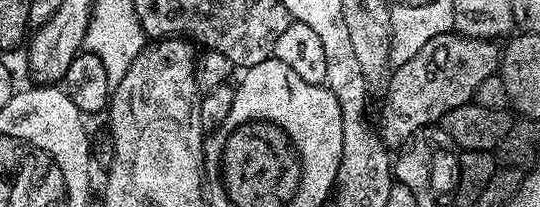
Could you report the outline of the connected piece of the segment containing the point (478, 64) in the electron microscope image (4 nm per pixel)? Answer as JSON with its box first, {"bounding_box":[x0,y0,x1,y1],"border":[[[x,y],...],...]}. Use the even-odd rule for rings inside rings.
{"bounding_box":[379,31,502,150],"border":[[[456,31],[435,35],[435,39],[423,43],[419,55],[392,70],[383,93],[385,106],[381,109],[381,125],[379,121],[381,140],[390,150],[400,150],[420,129],[438,124],[447,111],[470,104],[483,79],[500,70],[502,52],[497,41],[464,37]]]}

